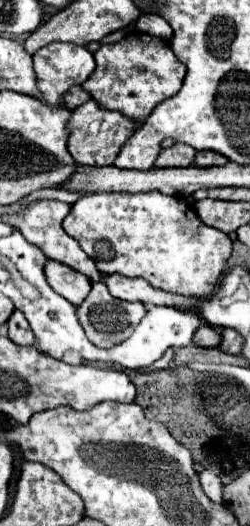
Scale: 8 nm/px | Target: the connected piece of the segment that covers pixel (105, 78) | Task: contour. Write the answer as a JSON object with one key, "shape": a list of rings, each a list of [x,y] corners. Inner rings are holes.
{"shape":[[[138,31],[126,35],[118,43],[100,45],[94,57],[96,69],[82,87],[90,91],[92,99],[98,101],[104,109],[120,111],[134,121],[144,121],[158,103],[176,95],[186,75],[186,67],[176,59],[164,39]]]}

